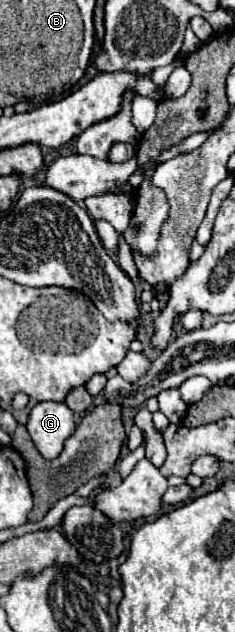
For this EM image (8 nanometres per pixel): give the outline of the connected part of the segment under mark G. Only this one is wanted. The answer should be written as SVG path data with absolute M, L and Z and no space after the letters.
M44 401L32 407L28 433L36 445L36 449L46 459L56 459L64 447L64 441L74 433L74 413L66 407L66 403Z

